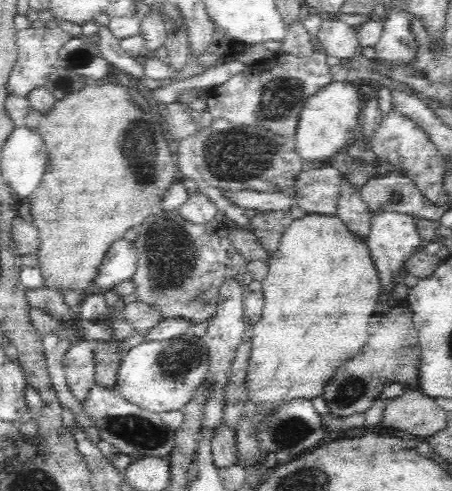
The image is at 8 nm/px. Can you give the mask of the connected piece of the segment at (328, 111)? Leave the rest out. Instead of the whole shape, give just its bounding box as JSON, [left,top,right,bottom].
[295,82,362,165]

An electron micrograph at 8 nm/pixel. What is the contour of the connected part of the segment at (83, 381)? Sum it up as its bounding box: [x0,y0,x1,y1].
[63,340,97,402]

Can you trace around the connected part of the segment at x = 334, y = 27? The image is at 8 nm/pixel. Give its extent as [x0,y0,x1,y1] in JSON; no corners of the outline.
[317,17,360,61]

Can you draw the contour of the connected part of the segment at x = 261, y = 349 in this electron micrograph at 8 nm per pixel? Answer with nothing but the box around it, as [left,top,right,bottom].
[232,214,381,468]

